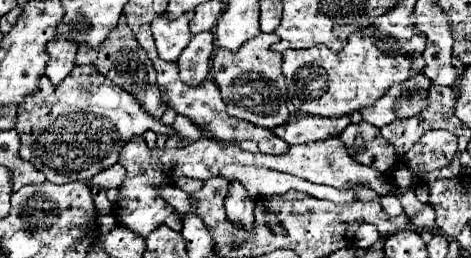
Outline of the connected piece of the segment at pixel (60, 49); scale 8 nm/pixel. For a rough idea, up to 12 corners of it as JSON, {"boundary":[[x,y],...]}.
{"boundary":[[68,37],[48,45],[46,75],[52,83],[64,81],[76,59],[78,45]]}

